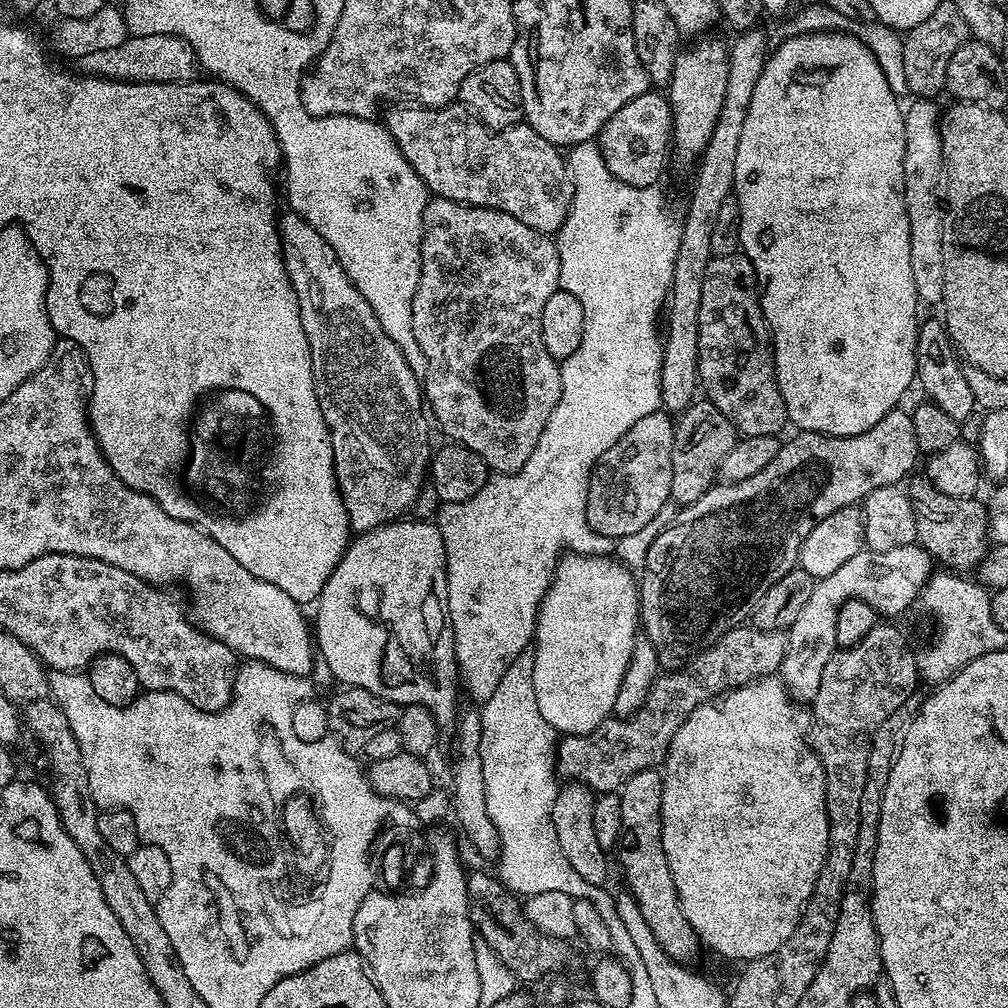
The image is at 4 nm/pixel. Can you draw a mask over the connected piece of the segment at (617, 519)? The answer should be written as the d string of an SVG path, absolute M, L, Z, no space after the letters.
M667 411L646 414L646 418L638 418L614 446L600 455L586 498L586 518L595 532L609 536L614 542L637 533L672 500L670 478L675 433L673 417Z

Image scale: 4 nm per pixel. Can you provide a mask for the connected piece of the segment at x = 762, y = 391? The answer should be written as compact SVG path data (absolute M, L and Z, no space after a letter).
M743 254L713 256L706 266L706 278L702 278L702 306L698 310L698 384L703 395L736 427L740 436L776 436L788 424L786 402L782 402L782 390L778 390L778 378L774 370L772 334L764 321L760 305L760 288L752 261Z

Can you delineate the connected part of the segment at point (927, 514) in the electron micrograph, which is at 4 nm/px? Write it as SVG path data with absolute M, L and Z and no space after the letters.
M920 478L907 489L916 515L916 538L933 561L957 574L971 573L984 561L990 547L988 534L988 509L980 498L951 496L939 492L927 478Z

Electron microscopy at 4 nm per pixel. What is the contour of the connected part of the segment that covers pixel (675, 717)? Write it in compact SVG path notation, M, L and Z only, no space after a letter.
M751 626L730 629L708 648L697 651L684 667L657 675L650 698L642 702L633 716L609 718L592 732L564 736L556 748L557 773L585 784L597 794L619 793L620 787L634 774L663 765L672 744L672 733L680 729L698 706L712 703L733 688L779 673L782 658L786 658L787 641L787 631L758 630Z

